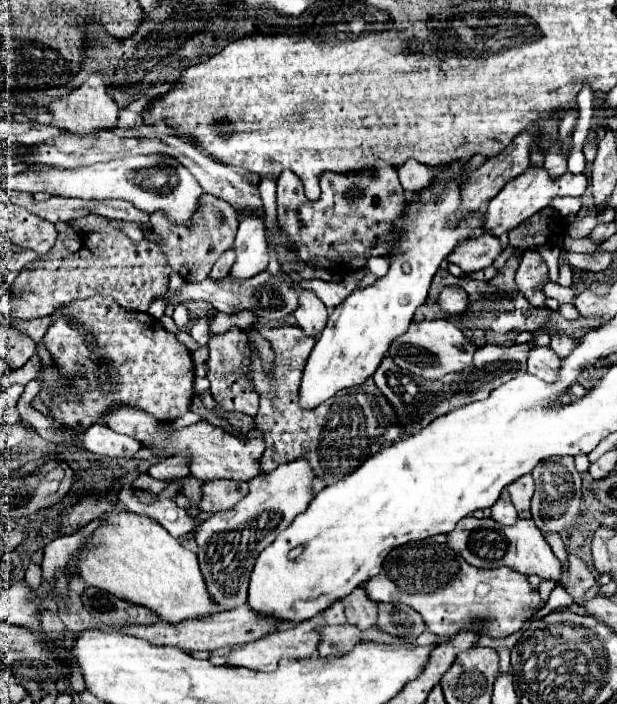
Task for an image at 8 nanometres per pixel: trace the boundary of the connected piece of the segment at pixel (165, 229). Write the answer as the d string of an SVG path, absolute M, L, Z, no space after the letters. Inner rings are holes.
M213 195L203 197L203 207L195 215L195 221L193 221L191 229L173 225L163 213L153 213L151 215L151 225L153 225L155 233L161 237L159 247L167 255L167 259L171 263L171 269L177 275L181 275L183 279L191 279L191 281L203 281L209 275L215 261L225 251L233 249L237 223L239 223L237 221L237 211L231 205L227 205L225 201L221 201Z

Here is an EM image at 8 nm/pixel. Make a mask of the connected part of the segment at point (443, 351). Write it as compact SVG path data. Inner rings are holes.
M423 321L411 323L407 333L391 343L387 355L401 369L423 375L425 379L439 379L451 371L463 371L465 367L469 367L475 349L477 347L451 321Z

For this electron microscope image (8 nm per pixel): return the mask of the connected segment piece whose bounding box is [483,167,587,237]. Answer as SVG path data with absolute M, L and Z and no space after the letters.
M529 167L523 175L519 175L517 179L509 181L509 185L499 191L499 195L495 199L489 201L487 205L487 211L485 211L485 217L487 217L487 225L485 231L489 231L491 235L499 237L503 233L509 233L511 229L519 227L525 219L529 219L531 215L535 215L537 211L549 207L551 199L555 197L581 197L585 193L585 187L587 187L587 177L585 175L571 175L571 173L565 173L561 179L553 181L545 167L537 169L537 167Z

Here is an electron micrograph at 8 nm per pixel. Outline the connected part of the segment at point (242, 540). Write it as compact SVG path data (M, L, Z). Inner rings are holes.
M295 459L291 463L283 463L283 465L279 465L271 473L253 477L249 481L249 495L241 503L237 503L233 509L219 511L211 519L207 519L207 521L203 521L199 525L197 535L195 535L195 541L199 545L197 559L199 559L199 565L201 565L201 573L205 577L207 591L211 593L213 601L221 607L221 611L235 609L235 607L247 603L249 575L253 571L253 565L255 565L259 553L267 545L271 545L271 541L275 541L275 537L277 537L279 531L285 531L291 525L291 521L309 507L309 503L313 499L313 493L311 493L313 479L315 479L315 473L313 473L313 469L311 469L311 465L307 461Z

